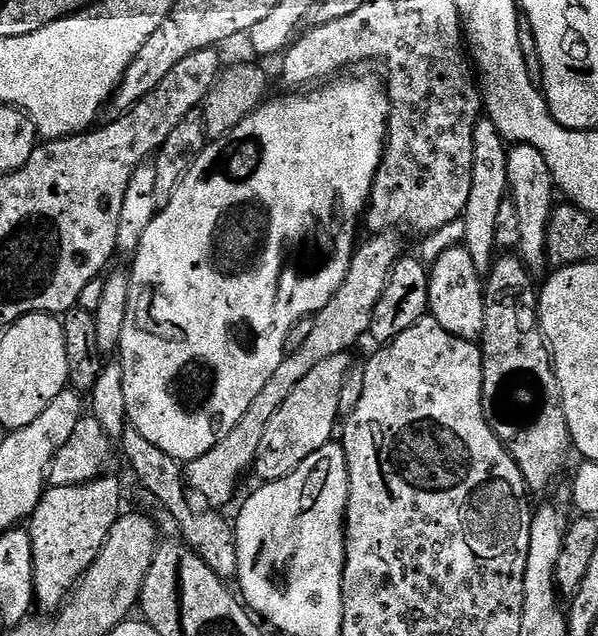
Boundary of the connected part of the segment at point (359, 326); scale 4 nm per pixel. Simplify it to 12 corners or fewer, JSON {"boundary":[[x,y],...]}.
{"boundary":[[393,232],[354,249],[303,348],[275,368],[243,420],[184,467],[225,508],[295,384],[369,334],[403,254]]}

